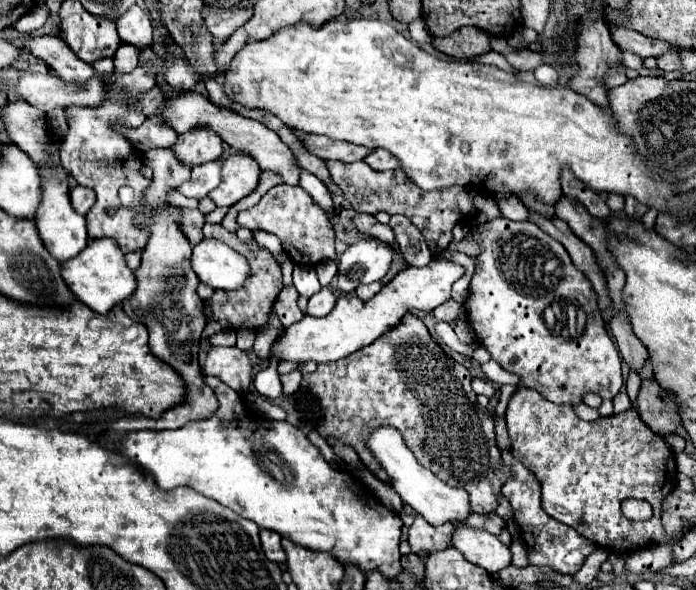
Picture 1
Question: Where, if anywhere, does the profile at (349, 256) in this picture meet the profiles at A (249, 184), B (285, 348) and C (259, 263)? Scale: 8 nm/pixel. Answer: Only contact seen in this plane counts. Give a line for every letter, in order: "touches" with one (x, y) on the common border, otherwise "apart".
A: apart
B: touches (345, 293)
C: apart

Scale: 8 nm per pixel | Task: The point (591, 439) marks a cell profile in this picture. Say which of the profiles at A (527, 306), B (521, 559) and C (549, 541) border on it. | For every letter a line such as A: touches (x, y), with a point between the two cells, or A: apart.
A: touches (544, 396)
B: apart
C: touches (541, 503)

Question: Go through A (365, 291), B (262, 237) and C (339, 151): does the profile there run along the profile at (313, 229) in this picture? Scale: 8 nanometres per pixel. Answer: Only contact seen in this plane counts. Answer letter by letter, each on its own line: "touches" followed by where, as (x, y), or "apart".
A: apart
B: touches (275, 236)
C: apart

